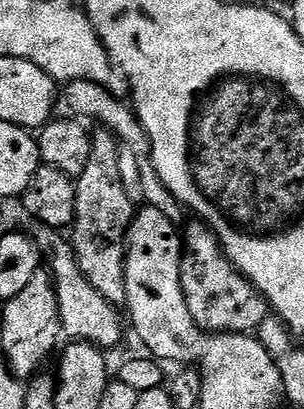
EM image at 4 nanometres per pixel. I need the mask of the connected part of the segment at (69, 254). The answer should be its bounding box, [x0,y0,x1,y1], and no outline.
[27,223,121,351]

